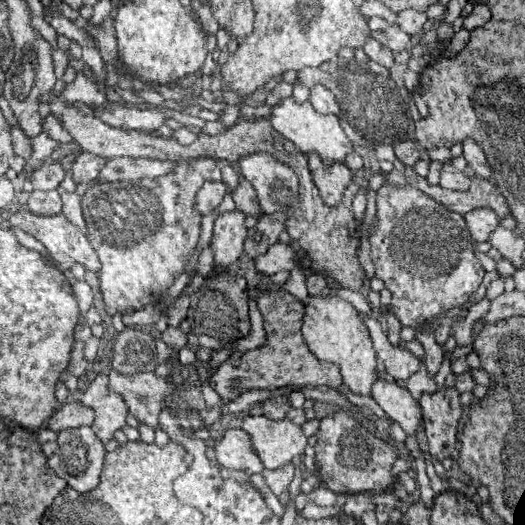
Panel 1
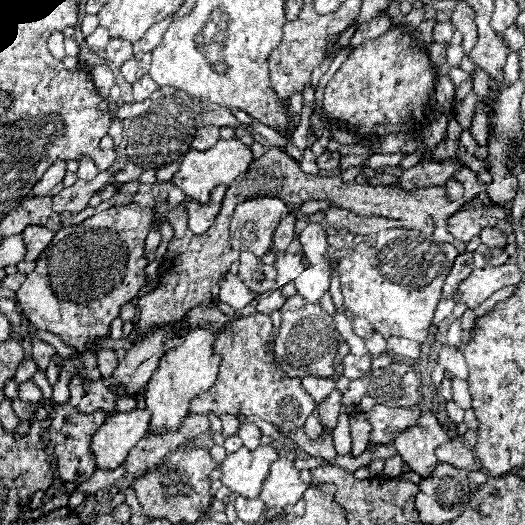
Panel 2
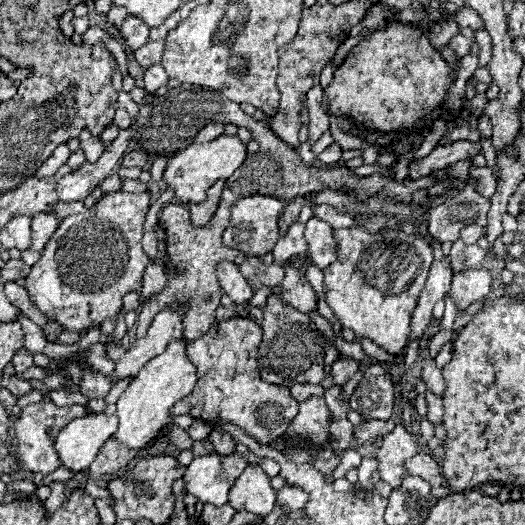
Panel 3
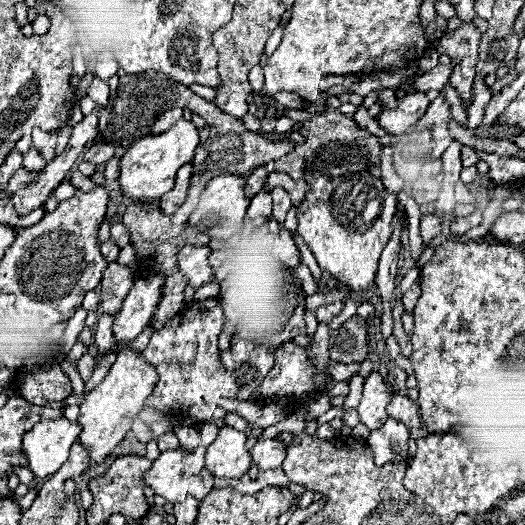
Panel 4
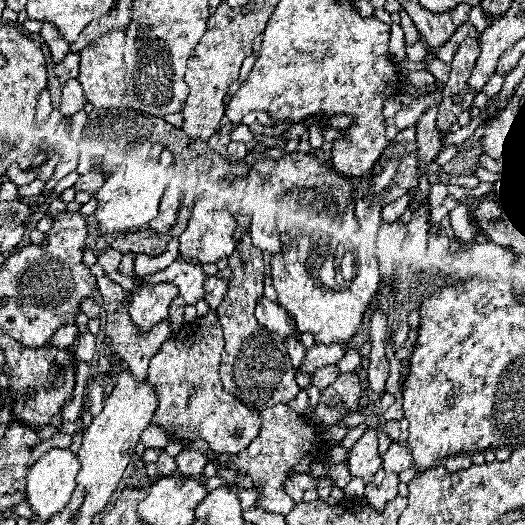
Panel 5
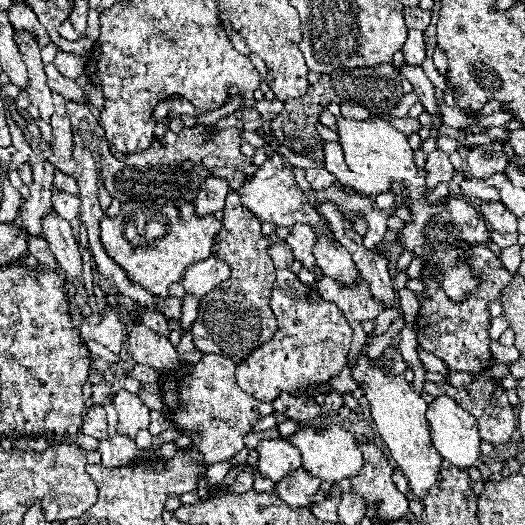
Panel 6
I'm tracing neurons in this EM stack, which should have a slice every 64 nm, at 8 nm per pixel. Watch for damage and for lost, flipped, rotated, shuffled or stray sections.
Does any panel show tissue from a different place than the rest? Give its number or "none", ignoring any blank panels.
none

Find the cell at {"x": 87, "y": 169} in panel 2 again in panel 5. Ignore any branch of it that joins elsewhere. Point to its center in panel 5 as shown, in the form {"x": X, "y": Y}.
{"x": 20, "y": 178}

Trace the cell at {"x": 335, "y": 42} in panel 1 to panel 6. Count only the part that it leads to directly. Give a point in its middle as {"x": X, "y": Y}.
{"x": 341, "y": 29}

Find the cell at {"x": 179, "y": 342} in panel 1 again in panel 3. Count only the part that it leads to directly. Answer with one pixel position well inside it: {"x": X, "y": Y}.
{"x": 346, "y": 367}

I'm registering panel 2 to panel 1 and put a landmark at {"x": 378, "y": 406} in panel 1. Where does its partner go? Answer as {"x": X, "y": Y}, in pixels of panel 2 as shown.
{"x": 150, "y": 433}

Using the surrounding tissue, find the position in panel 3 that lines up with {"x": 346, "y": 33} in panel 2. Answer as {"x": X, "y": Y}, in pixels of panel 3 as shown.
{"x": 358, "y": 24}

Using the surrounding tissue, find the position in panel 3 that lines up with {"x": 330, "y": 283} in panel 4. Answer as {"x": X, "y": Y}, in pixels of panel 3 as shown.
{"x": 355, "y": 338}

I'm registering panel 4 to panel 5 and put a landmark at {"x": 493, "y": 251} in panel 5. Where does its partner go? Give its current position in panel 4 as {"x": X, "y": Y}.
{"x": 512, "y": 219}

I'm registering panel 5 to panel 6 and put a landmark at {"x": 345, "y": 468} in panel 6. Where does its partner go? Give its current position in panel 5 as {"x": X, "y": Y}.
{"x": 149, "y": 520}

